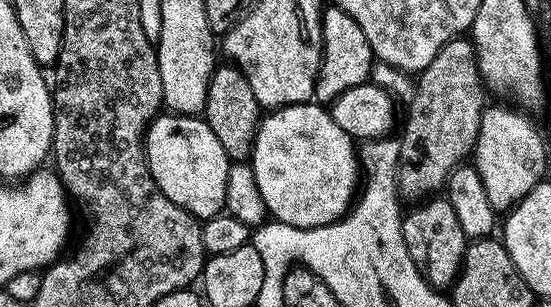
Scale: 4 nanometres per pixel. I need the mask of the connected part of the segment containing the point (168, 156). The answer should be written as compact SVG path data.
M157 114L142 136L142 150L148 173L161 195L201 221L221 214L230 160L222 149L222 141L214 137L214 131L203 118Z

